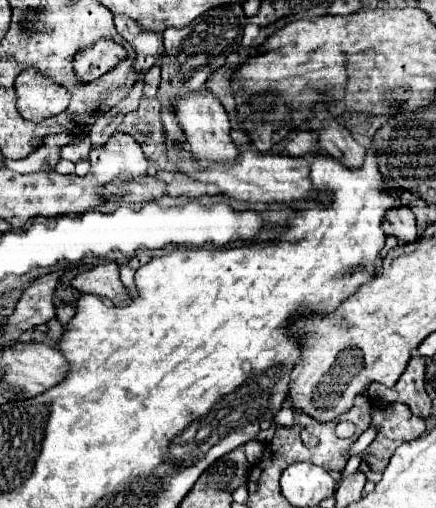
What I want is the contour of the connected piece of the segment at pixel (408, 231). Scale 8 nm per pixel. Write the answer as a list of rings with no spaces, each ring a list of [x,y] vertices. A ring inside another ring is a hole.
[[[396,197],[396,209],[390,209],[388,215],[384,217],[384,223],[382,223],[382,231],[386,235],[394,235],[398,237],[400,241],[404,243],[412,243],[416,241],[418,233],[416,233],[416,219],[414,219],[414,213],[404,207],[400,203],[400,199]]]

